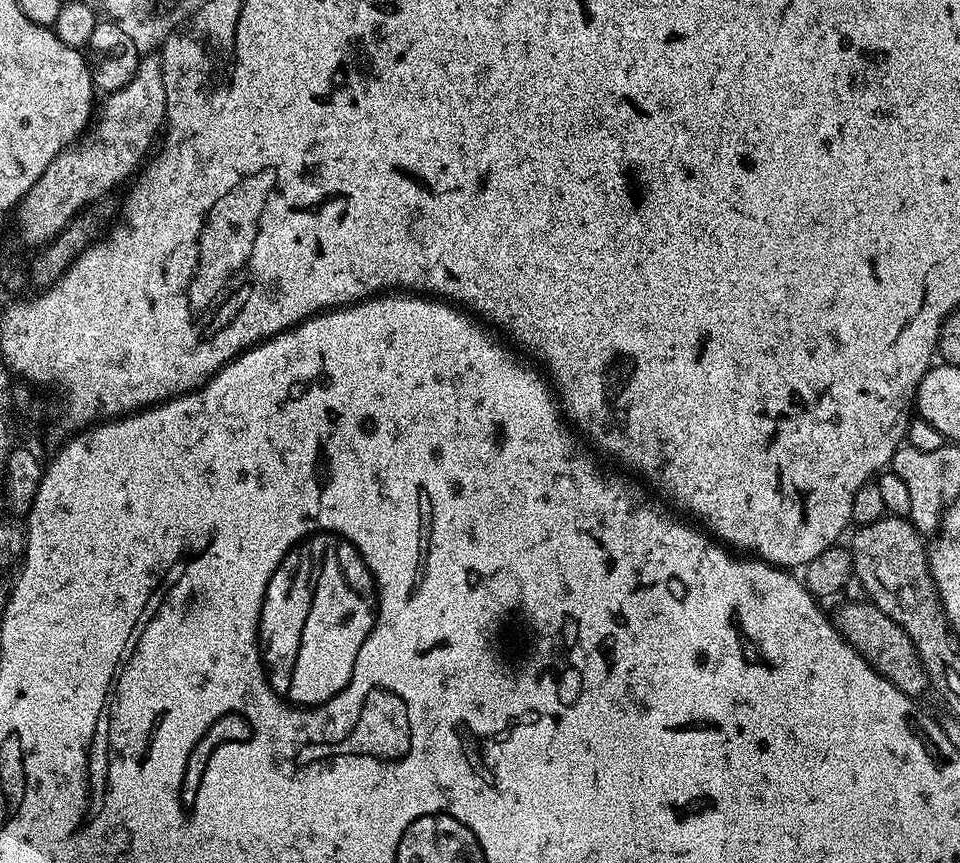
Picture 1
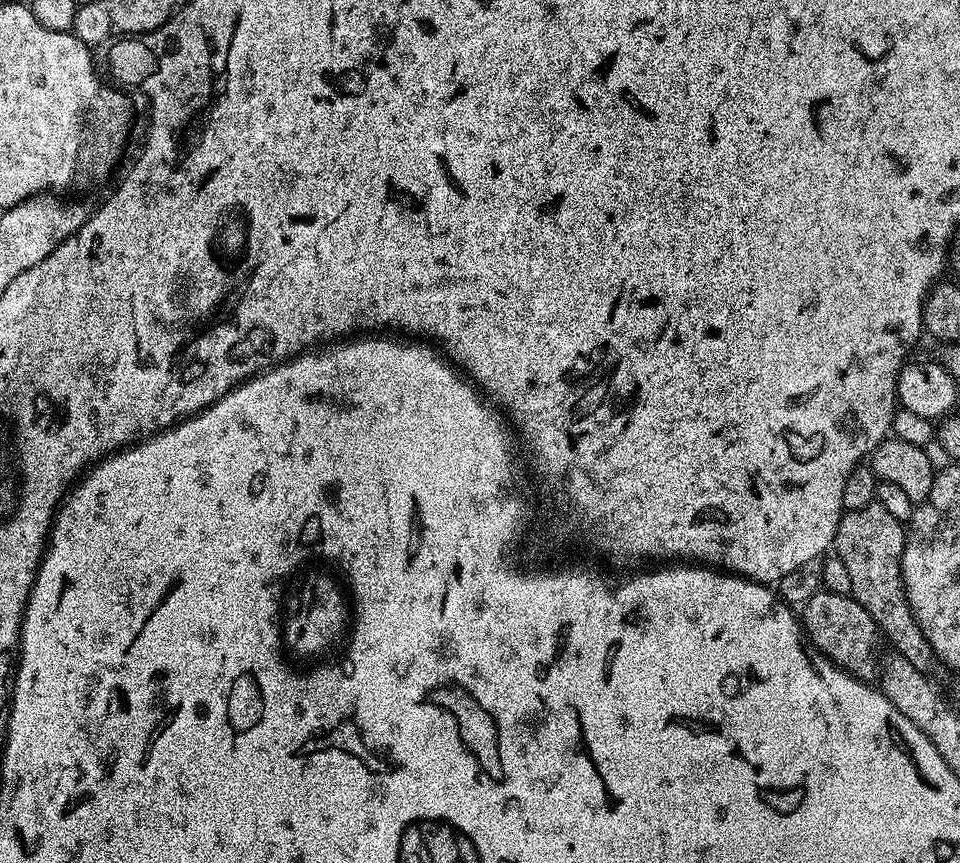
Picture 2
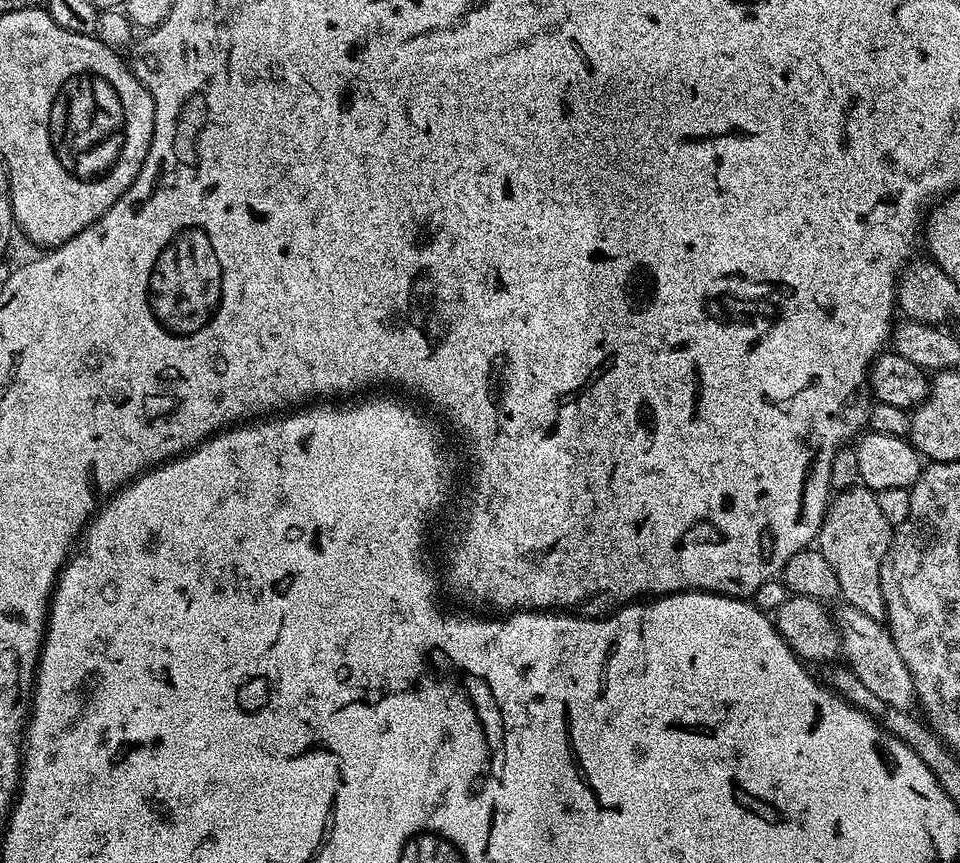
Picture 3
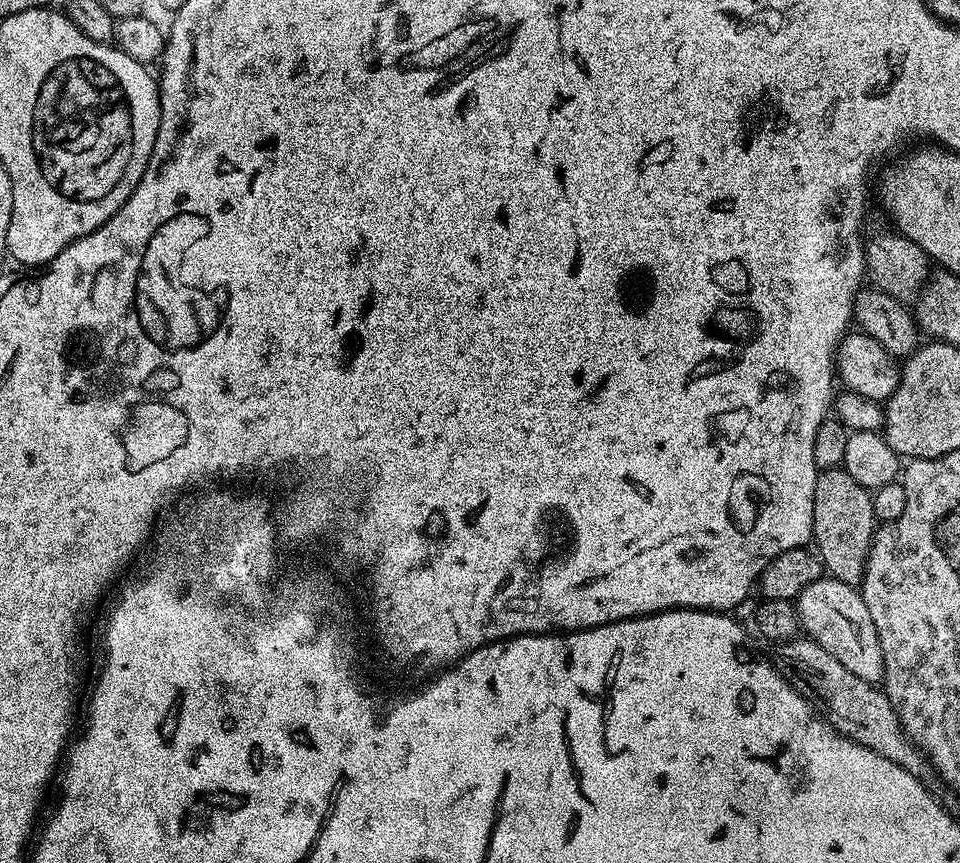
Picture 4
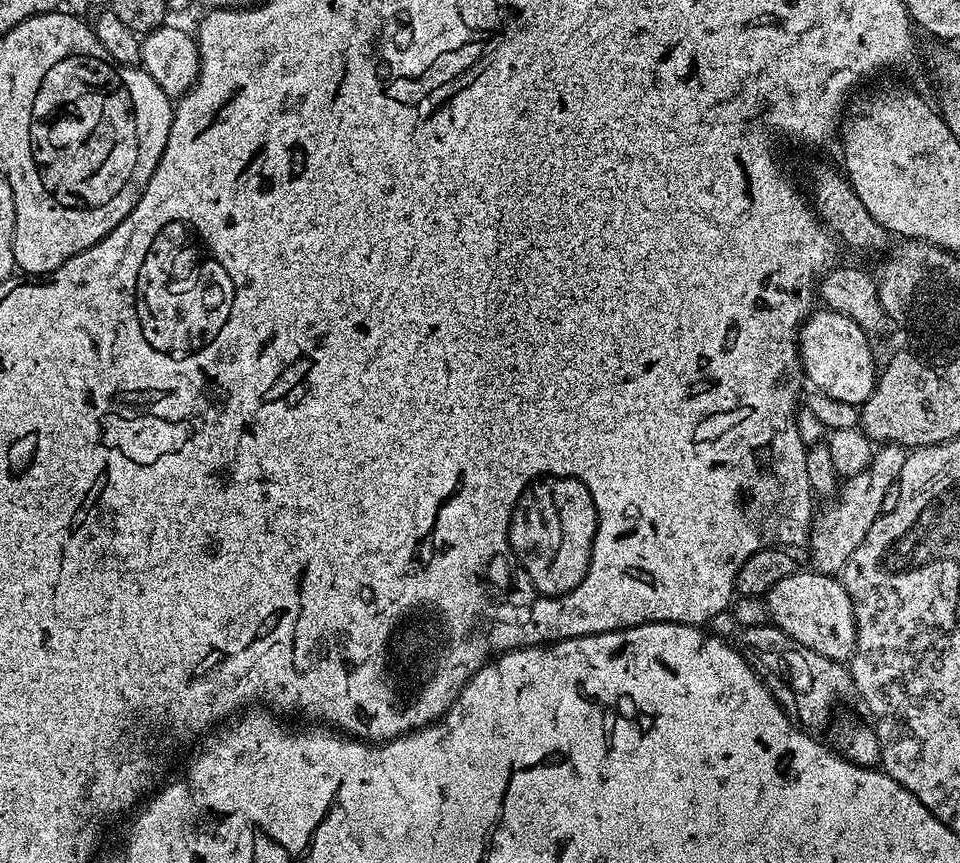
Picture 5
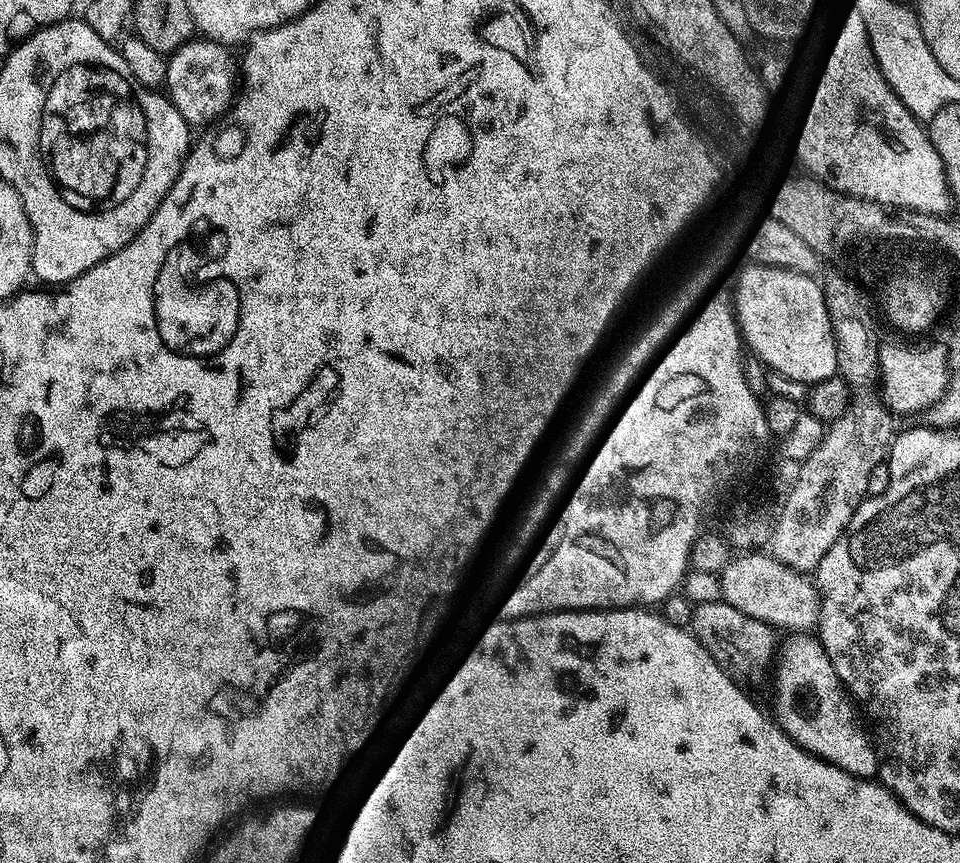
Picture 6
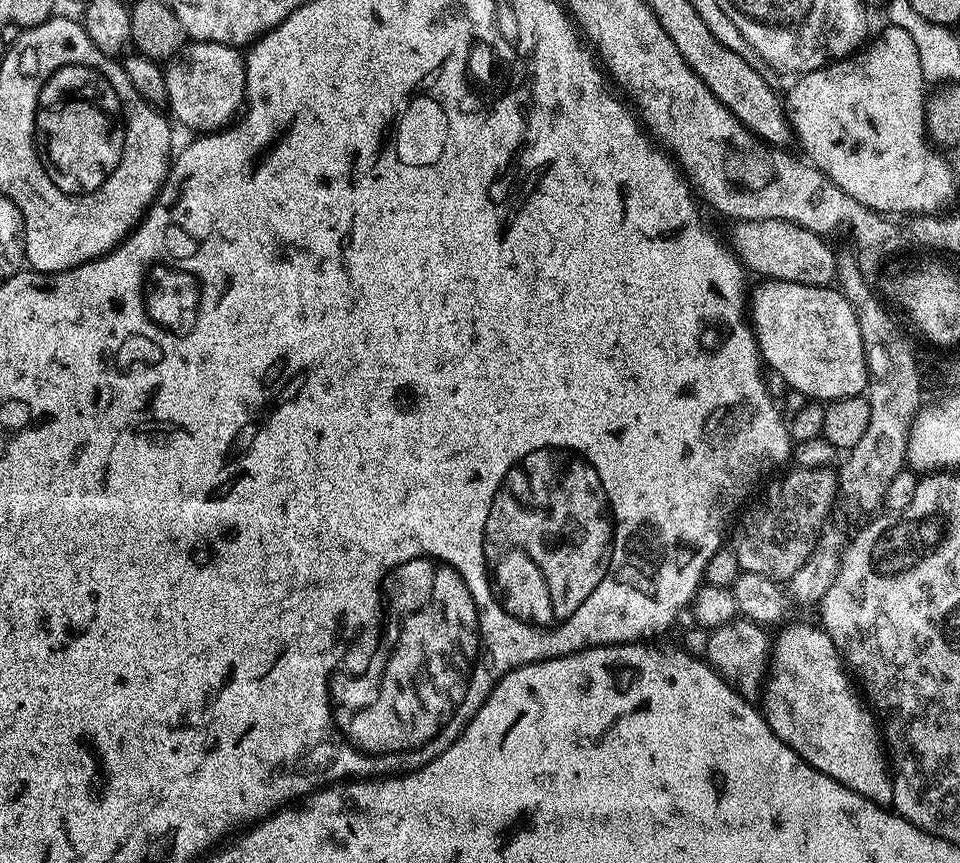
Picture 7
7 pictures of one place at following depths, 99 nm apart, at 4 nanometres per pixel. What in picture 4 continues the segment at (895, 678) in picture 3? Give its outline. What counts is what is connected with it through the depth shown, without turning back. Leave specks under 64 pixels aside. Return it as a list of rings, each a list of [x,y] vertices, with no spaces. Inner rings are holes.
[[[821,578],[810,582],[800,595],[794,600],[799,627],[807,639],[812,640],[815,644],[820,644],[822,650],[830,650],[850,674],[862,678],[866,682],[879,685],[884,679],[884,655],[882,646],[878,642],[878,630],[874,630],[874,621],[870,619],[870,610],[866,610],[866,602],[861,598],[859,591],[853,585],[833,580],[831,578]]]

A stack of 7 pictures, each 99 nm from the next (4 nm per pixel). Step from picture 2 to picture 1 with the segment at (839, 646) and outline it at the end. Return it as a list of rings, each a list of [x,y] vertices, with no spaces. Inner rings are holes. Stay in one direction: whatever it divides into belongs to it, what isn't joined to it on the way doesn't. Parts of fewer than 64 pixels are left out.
[[[871,601],[844,602],[833,615],[833,623],[848,644],[866,658],[869,665],[880,676],[884,676],[892,685],[896,685],[908,696],[918,698],[925,689],[929,689],[928,678],[921,666],[921,660],[914,650],[909,635],[889,615],[883,614]]]

